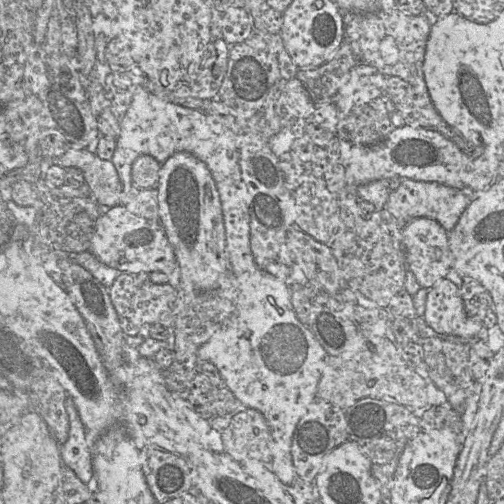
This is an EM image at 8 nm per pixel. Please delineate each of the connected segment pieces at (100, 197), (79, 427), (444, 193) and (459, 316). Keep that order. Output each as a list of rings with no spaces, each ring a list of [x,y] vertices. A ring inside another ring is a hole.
[[[71,147],[52,163],[80,169],[101,207],[111,208],[121,204],[122,183],[116,168],[111,160],[99,158],[93,148]]]
[[[66,398],[65,406],[69,417],[69,436],[60,446],[62,464],[87,485],[94,474],[92,447],[87,443],[86,430],[72,398]]]
[[[402,179],[400,186],[390,192],[385,208],[402,227],[413,218],[427,217],[436,220],[447,232],[450,232],[470,202],[467,190],[456,189],[437,182]]]
[[[448,278],[428,290],[423,318],[438,336],[478,337],[487,342],[486,326],[467,316],[461,289]]]

